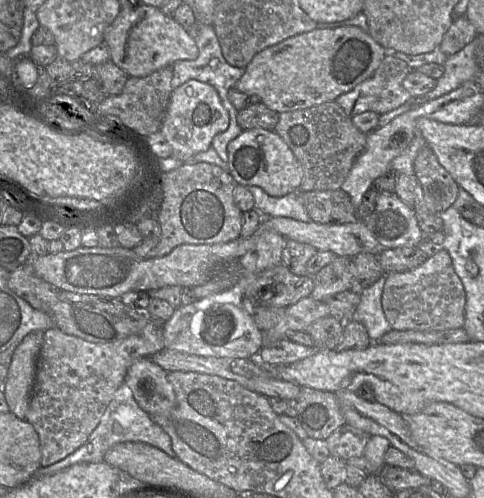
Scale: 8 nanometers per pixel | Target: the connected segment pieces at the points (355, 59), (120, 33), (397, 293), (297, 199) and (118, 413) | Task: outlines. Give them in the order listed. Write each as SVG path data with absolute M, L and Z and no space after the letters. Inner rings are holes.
M359 27L316 28L257 53L234 89L248 96L258 96L260 103L279 114L303 110L333 102L370 78L387 52Z
M139 5L135 9L121 8L114 21L105 29L103 41L107 44L110 52L110 61L126 72L129 76L146 77L153 72L168 65L173 65L180 60L195 60L199 50L195 38L173 16L165 15L160 8Z
M446 250L415 269L387 273L381 303L392 330L443 331L464 326L466 293Z
M258 186L246 187L254 197L254 209L259 211L263 217L287 217L305 223L312 221L302 202L300 192L274 197Z
M123 382L116 390L99 424L90 434L87 441L62 460L47 467L40 467L36 471L33 479L49 477L77 463L96 463L104 461L104 455L108 449L117 443L126 441L144 442L163 450L173 458L177 458L172 448L170 436L138 405L133 397L131 389Z

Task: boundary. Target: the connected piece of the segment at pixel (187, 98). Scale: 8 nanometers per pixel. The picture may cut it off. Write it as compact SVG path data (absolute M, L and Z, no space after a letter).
M189 80L172 90L160 132L172 147L173 156L185 163L197 153L208 150L213 138L228 129L229 121L217 90L207 83Z

